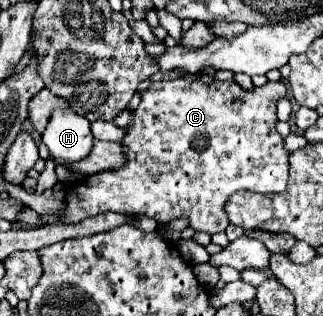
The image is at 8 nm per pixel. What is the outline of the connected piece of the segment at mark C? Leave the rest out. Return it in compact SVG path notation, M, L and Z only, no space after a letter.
M178 78L178 80L172 80L172 82L152 82L152 86L142 92L142 102L138 104L138 108L134 110L134 120L132 124L128 126L128 134L124 136L122 140L122 146L124 146L124 152L128 154L128 162L126 166L118 168L118 170L110 170L110 172L100 172L100 174L92 174L92 176L86 176L84 180L80 180L78 184L74 184L68 194L66 194L66 200L64 200L64 210L60 214L40 214L40 220L42 224L76 224L88 216L96 216L96 214L102 214L102 212L126 212L126 214L132 214L132 216L150 216L154 218L158 224L168 224L172 220L178 220L178 218L186 218L188 226L194 228L196 232L198 230L204 230L208 234L216 234L216 232L222 232L224 228L228 228L228 216L226 216L226 200L230 198L230 194L238 192L238 190L250 190L250 192L260 192L260 194L268 194L268 192L284 192L286 190L286 182L288 182L288 152L284 150L284 144L282 144L282 136L276 132L276 102L280 98L286 96L286 84L280 80L280 82L268 82L266 86L262 88L254 88L252 92L246 92L242 90L234 80L228 80L228 82L212 82L212 84L204 84L204 82L198 82L198 80L186 80L186 78Z

